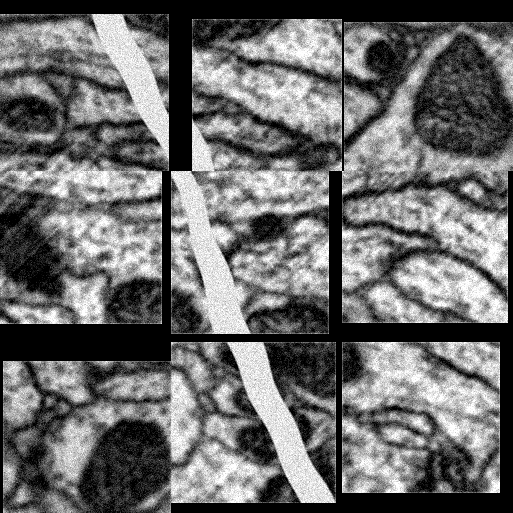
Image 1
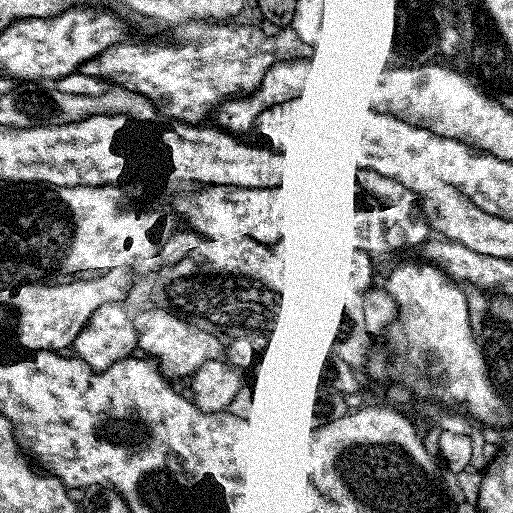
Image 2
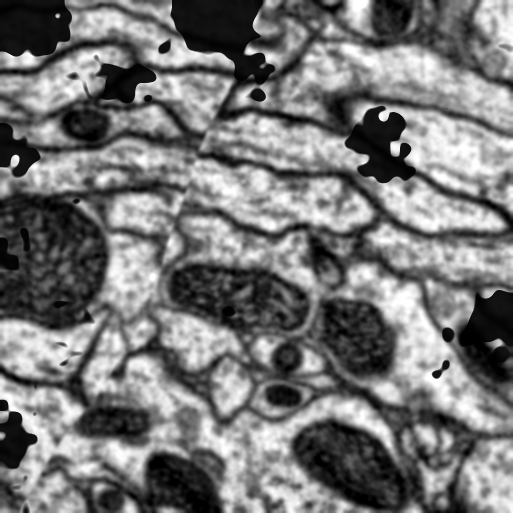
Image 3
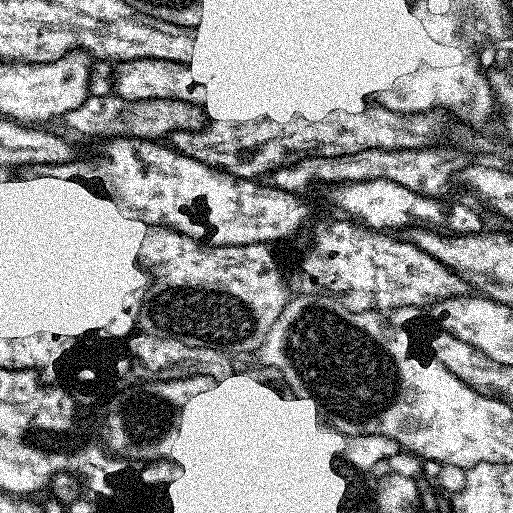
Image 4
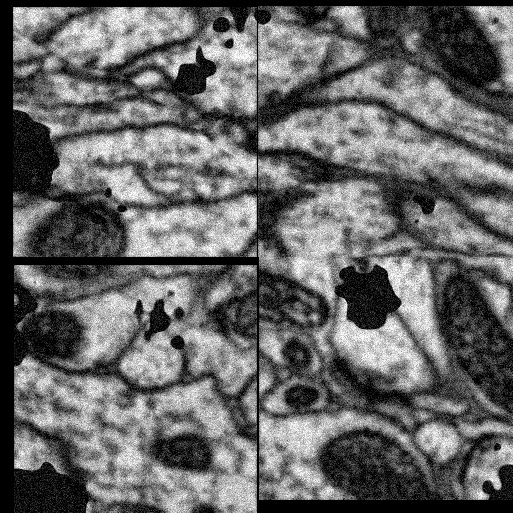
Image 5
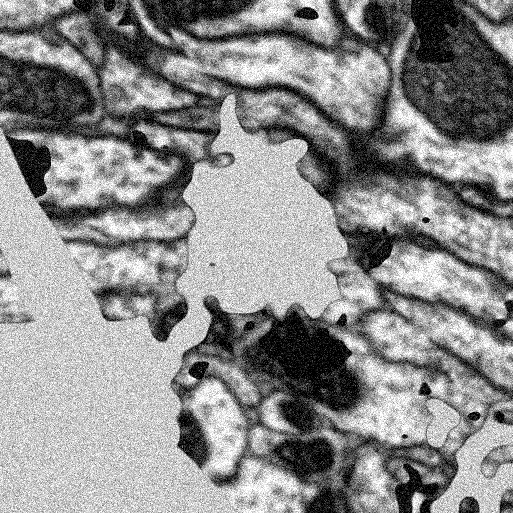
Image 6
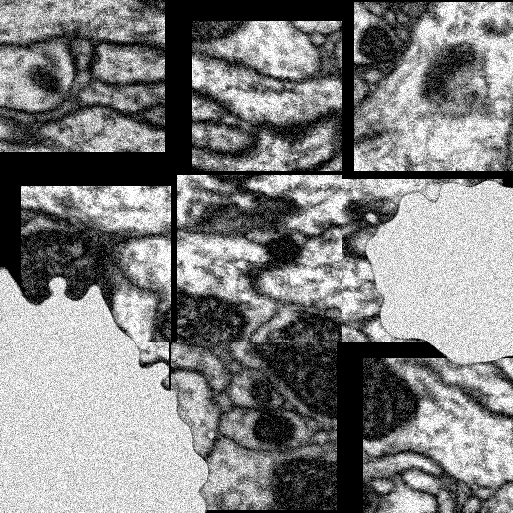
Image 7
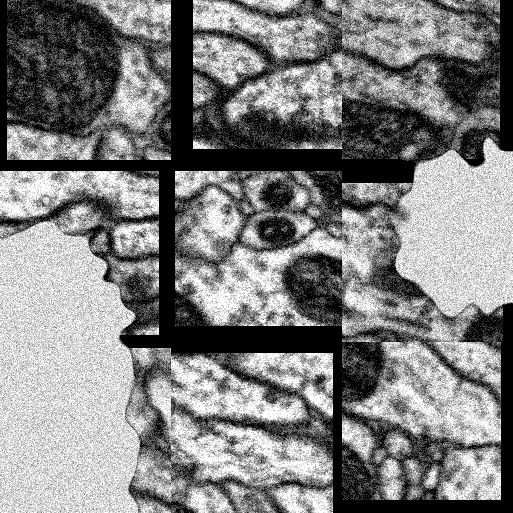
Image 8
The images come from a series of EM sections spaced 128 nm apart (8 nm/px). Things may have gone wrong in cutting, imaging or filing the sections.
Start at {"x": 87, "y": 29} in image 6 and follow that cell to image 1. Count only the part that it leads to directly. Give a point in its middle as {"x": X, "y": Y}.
{"x": 65, "y": 86}

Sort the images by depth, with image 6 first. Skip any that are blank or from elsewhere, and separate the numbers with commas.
6, 1, 7, 4, 8, 3, 2, 5

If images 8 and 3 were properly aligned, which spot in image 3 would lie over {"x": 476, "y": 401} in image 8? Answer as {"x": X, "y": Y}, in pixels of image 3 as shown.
{"x": 496, "y": 397}

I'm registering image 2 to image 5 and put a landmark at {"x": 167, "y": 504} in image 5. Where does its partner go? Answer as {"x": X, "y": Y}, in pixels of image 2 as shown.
{"x": 130, "y": 481}

